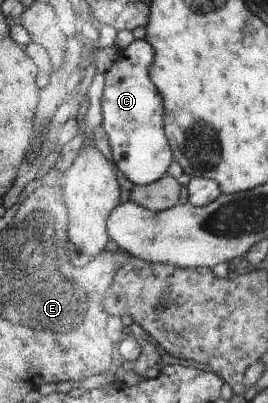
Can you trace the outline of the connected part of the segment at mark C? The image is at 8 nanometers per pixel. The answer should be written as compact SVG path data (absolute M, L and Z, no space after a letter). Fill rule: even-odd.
M134 40L126 49L121 49L118 52L117 59L113 62L113 65L105 72L105 79L104 79L104 88L102 91L102 98L101 98L101 107L102 107L102 123L103 129L105 129L105 133L107 133L107 139L109 139L109 143L112 149L113 154L113 161L115 161L115 165L118 165L119 171L134 183L134 185L149 185L154 181L157 181L160 177L163 177L165 174L168 173L167 168L171 165L172 162L172 151L169 147L168 139L165 135L164 130L164 105L162 97L158 92L158 89L155 87L155 84L151 81L149 67L153 63L155 59L155 50L147 41L145 40Z

